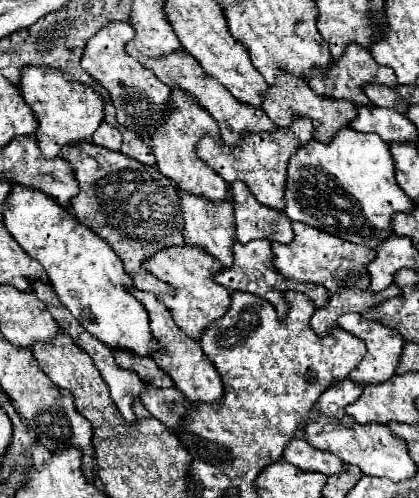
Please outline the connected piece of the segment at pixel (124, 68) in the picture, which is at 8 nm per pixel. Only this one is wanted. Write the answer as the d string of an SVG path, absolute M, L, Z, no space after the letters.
M110 22L100 28L88 42L82 54L82 68L98 80L110 92L112 104L116 108L116 118L122 126L136 126L140 134L150 136L150 132L162 124L162 114L170 110L168 98L170 88L160 82L154 72L144 68L138 60L126 54L126 42L134 38L134 28L128 22Z

